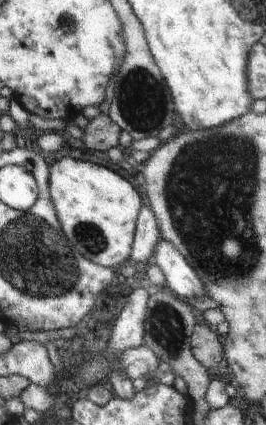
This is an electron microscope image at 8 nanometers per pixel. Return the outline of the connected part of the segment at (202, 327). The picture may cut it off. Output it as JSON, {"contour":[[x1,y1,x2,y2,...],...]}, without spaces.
{"contour":[[198,318,190,341,195,358,209,370,209,373,219,374,224,352,222,340,215,328]]}

